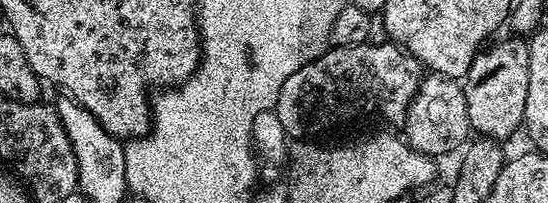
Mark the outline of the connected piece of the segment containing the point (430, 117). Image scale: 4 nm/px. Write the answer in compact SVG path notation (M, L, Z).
M426 73L418 81L416 91L409 99L403 129L404 142L420 154L438 156L449 154L452 150L460 151L470 137L468 134L471 134L464 85L445 74Z

